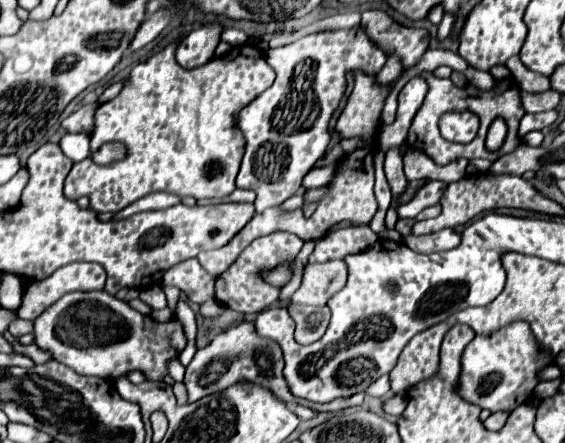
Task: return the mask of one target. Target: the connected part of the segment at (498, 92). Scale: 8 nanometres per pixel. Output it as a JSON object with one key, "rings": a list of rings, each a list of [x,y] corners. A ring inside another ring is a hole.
{"rings":[[[422,73],[422,77],[426,77],[428,85],[430,85],[430,91],[420,107],[420,111],[416,113],[412,125],[410,125],[410,137],[408,137],[408,145],[412,145],[414,149],[426,153],[430,159],[438,165],[446,165],[458,157],[466,157],[466,159],[488,159],[493,162],[502,155],[502,153],[510,153],[516,145],[518,145],[518,127],[520,119],[524,117],[524,107],[522,107],[522,101],[520,101],[520,89],[518,85],[514,83],[514,79],[500,79],[496,81],[496,85],[490,89],[490,91],[480,91],[478,87],[474,85],[466,85],[466,87],[456,87],[452,83],[452,79],[438,79],[434,77],[432,73]],[[446,111],[474,111],[478,117],[480,117],[480,131],[476,135],[474,141],[466,143],[466,145],[460,145],[460,143],[448,143],[446,139],[440,137],[440,131],[438,131],[438,119],[440,115],[444,115]],[[496,117],[502,117],[506,121],[506,127],[508,127],[508,135],[502,143],[502,147],[498,151],[488,151],[486,149],[486,133],[488,133],[488,127],[490,123],[496,119]]]}

